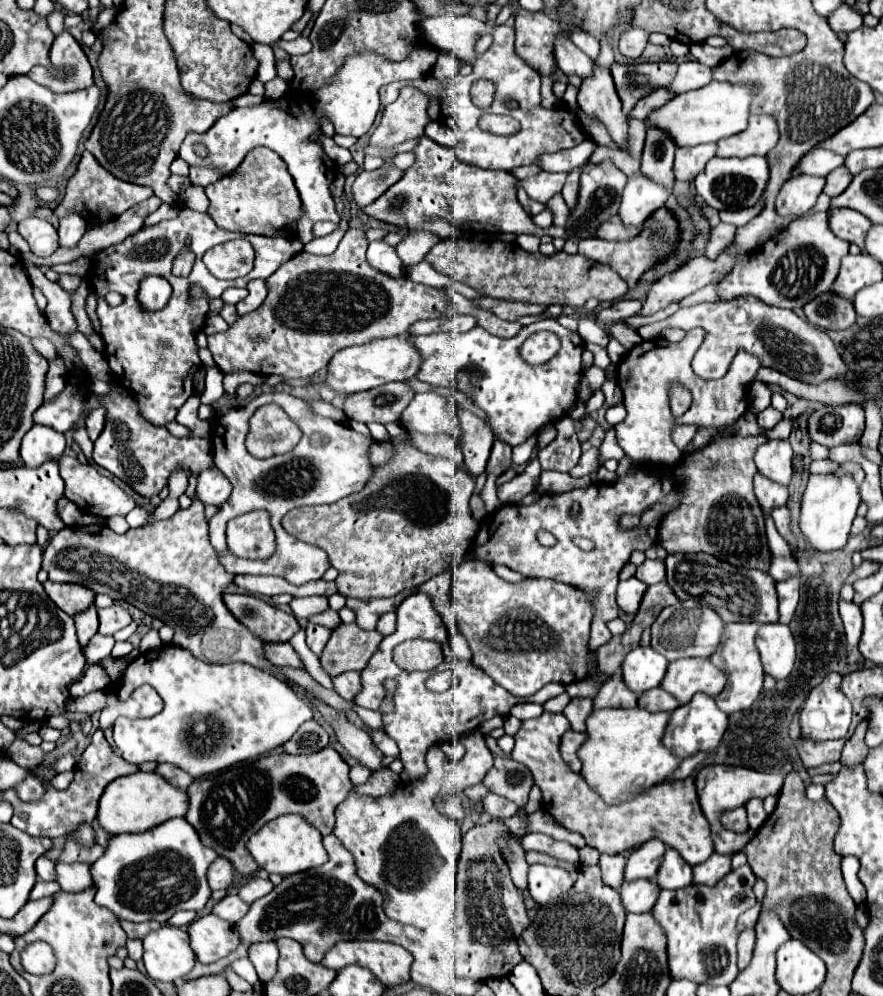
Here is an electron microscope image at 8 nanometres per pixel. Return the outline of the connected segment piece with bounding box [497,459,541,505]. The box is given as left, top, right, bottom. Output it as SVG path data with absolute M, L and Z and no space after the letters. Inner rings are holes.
M531 459L527 469L517 475L515 479L511 479L509 483L501 485L497 495L499 495L499 501L503 505L509 505L509 503L517 503L519 499L523 499L525 495L533 493L539 485L539 473L541 473L541 465L537 459Z

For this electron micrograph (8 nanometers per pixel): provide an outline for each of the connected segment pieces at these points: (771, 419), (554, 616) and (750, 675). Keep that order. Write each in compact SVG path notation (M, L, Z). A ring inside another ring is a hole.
M767 407L765 411L761 411L761 413L757 415L757 419L759 419L759 427L761 427L763 431L771 431L771 429L783 419L783 415L781 415L777 409Z
M471 559L463 561L455 569L451 595L457 627L467 639L467 645L473 653L473 663L515 697L525 699L551 681L561 685L581 681L587 675L587 661L595 661L593 653L587 649L589 627L595 613L593 593L589 591L551 579L523 579L519 583L509 583L497 577L489 563Z
M727 623L725 631L723 631L725 641L710 657L716 667L725 668L724 671L727 673L725 691L721 691L721 695L717 697L717 705L727 715L749 709L755 703L755 699L759 697L759 693L763 691L763 683L761 683L763 669L761 669L759 651L755 647L757 631L759 631L759 623Z

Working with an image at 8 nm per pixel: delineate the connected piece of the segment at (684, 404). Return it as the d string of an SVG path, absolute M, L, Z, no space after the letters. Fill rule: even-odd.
M675 383L675 385L669 389L669 403L671 403L673 415L677 415L677 417L683 415L683 413L691 407L691 393L689 393L689 389Z

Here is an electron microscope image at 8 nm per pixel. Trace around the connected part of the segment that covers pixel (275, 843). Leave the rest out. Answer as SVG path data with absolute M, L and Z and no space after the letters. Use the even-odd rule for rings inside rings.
M295 813L281 815L269 823L265 823L251 839L247 841L247 851L259 865L259 869L265 869L267 873L279 873L279 875L293 875L311 867L317 867L319 863L325 863L327 855L321 845L321 833L311 827L307 819Z

